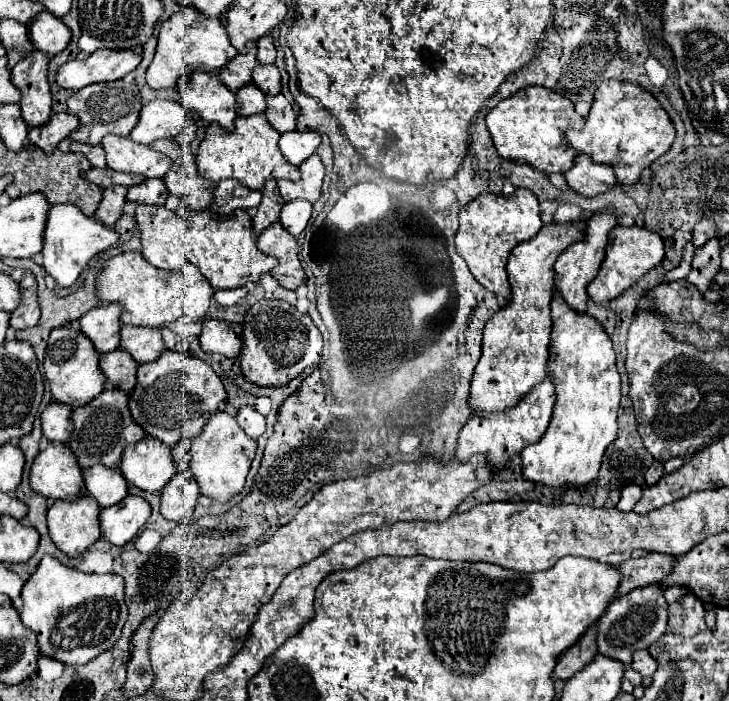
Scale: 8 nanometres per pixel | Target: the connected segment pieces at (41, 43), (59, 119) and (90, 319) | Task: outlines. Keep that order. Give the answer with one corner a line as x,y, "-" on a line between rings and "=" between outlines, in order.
43,10
39,16
35,16
35,22
31,22
29,36
37,50
55,56
67,48
71,30
61,22
61,18
51,16
47,10
=
53,114
47,124
39,128
31,128
27,140
41,148
45,154
51,154
57,144
67,138
79,126
79,118
73,114
=
105,304
89,310
79,318
81,332
93,342
99,354
119,348
119,304

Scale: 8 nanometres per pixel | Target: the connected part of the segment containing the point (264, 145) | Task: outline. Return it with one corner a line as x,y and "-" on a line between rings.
255,114
255,116
239,116
235,120
235,130
233,132
223,132
217,124
211,124
205,130
205,140
201,142
197,150
197,168
199,176
211,182
221,182
227,178
233,178
247,186
249,190
261,190
265,180
299,180
299,168
289,164
279,146
279,132
267,122
265,114

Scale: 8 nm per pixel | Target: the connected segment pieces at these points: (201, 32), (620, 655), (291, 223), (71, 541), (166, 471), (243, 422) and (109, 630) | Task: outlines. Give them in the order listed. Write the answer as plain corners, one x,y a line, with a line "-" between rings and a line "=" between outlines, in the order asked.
181,8
169,20
159,26
159,40
157,52
147,68
147,84
153,90
171,88
183,76
193,72
219,72
227,62
237,56
235,48
229,42
229,36
219,22
219,18
199,16
193,8
=
655,584
635,588
633,592
613,600
607,612
599,618
599,632
597,632
599,652
615,660
621,660
625,666
629,666
633,650
649,648
649,644
653,644
659,636
663,636
665,628
667,628
667,602
663,598
663,588
=
307,200
287,202
281,210
281,224
293,236
299,236
307,228
309,218
311,218
311,202
=
91,496
73,502
55,500
47,512
47,526
53,544
69,558
81,556
101,536
99,504
=
145,436
143,440
127,446
119,468
127,484
145,492
163,490
163,486
177,472
169,448
151,436
=
241,406
237,422
245,430
245,434
253,440
257,440
265,432
265,418
253,406
=
43,556
35,574
25,582
21,590
23,608
21,608
21,622
25,628
37,634
37,644
41,656
59,660
67,666
87,664
97,658
101,652
107,652
115,646
121,638
123,624
127,620
127,606
123,598
123,578
117,574
85,574
63,566
53,556

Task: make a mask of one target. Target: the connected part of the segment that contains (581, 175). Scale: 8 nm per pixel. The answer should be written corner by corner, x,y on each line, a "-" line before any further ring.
585,154
575,156
575,164
565,174
565,178
569,186
581,196
597,196
619,184
611,166
597,164

